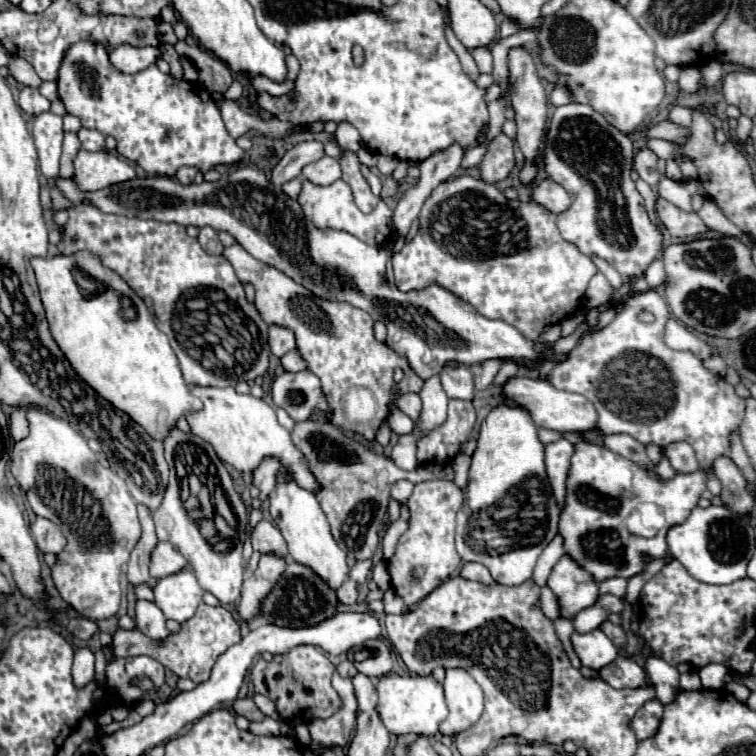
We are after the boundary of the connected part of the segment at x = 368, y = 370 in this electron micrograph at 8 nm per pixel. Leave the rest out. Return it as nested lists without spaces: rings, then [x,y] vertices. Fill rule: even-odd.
[[[232,245],[224,249],[224,257],[232,263],[236,275],[242,283],[252,283],[256,289],[256,307],[260,311],[260,317],[268,325],[280,325],[286,329],[292,329],[296,335],[296,349],[308,361],[308,369],[320,379],[324,397],[328,399],[330,413],[312,413],[312,421],[328,421],[342,431],[354,431],[360,433],[364,439],[374,441],[376,431],[390,415],[390,405],[394,399],[398,399],[402,393],[418,393],[424,385],[416,373],[412,373],[408,361],[400,357],[394,349],[390,349],[386,343],[376,341],[372,331],[372,317],[364,313],[362,309],[356,309],[352,305],[344,305],[344,301],[324,301],[316,297],[312,291],[308,291],[304,285],[298,285],[288,275],[278,271],[276,267],[270,267],[258,259],[254,259],[246,249],[240,245]],[[396,367],[404,369],[404,379],[396,383],[392,379],[392,373]],[[350,387],[366,387],[374,393],[378,401],[376,417],[368,425],[350,423],[342,411],[342,397]]]

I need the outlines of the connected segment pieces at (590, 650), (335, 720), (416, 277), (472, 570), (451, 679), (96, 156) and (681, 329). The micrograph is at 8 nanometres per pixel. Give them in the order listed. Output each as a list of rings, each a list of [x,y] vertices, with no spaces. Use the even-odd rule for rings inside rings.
[[[600,629],[584,633],[584,635],[574,633],[572,645],[574,645],[574,651],[578,653],[582,665],[596,669],[596,671],[610,665],[618,657],[618,649]]]
[[[334,671],[332,677],[334,689],[340,693],[344,705],[338,713],[334,713],[328,719],[312,719],[308,723],[308,731],[312,735],[310,749],[316,755],[322,755],[324,751],[332,747],[346,747],[352,739],[354,727],[356,727],[356,695],[352,689],[352,681],[340,677],[338,671]]]
[[[468,175],[440,183],[424,201],[420,211],[418,235],[392,257],[396,287],[404,293],[426,289],[436,283],[462,301],[470,303],[480,315],[488,319],[502,319],[520,329],[528,339],[538,339],[546,325],[560,323],[570,313],[582,309],[588,281],[598,271],[592,261],[576,249],[570,241],[560,237],[556,213],[530,201],[510,201],[496,185],[472,179]]]
[[[464,563],[460,575],[464,579],[472,579],[472,581],[478,581],[478,583],[484,583],[484,585],[494,585],[496,583],[492,579],[490,571],[484,565],[480,565],[480,563]]]
[[[448,669],[444,679],[444,693],[450,715],[440,725],[440,735],[454,737],[464,729],[470,729],[484,709],[480,685],[464,669]]]
[[[80,151],[74,159],[76,175],[74,181],[82,191],[96,191],[108,185],[124,183],[136,177],[136,171],[130,163],[116,157],[110,151]]]
[[[668,319],[668,321],[666,321],[664,341],[666,341],[666,345],[668,345],[670,349],[696,353],[696,357],[700,357],[702,361],[712,355],[712,349],[710,349],[704,341],[700,341],[694,333],[690,333],[684,325],[680,325],[676,319]]]

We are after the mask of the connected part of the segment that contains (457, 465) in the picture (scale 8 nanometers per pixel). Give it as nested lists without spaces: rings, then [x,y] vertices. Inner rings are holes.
[[[460,453],[454,457],[452,461],[452,467],[454,467],[454,473],[456,473],[456,479],[454,483],[464,489],[466,487],[466,481],[468,481],[468,469],[470,469],[470,457],[466,453]]]

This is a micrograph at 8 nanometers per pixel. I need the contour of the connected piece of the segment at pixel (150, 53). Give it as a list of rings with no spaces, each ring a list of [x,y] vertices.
[[[120,45],[110,51],[112,65],[122,73],[138,73],[144,71],[148,65],[156,63],[162,57],[160,47],[132,47]]]

